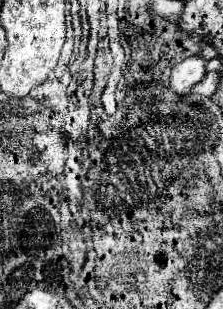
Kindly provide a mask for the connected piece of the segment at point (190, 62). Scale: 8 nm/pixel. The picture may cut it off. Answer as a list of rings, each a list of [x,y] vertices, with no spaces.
[[[199,54],[189,56],[183,62],[175,64],[171,70],[171,90],[181,96],[189,94],[191,88],[197,86],[205,78],[207,74],[205,66],[207,66],[207,60]]]

